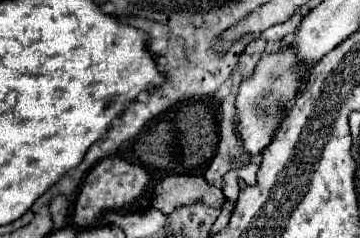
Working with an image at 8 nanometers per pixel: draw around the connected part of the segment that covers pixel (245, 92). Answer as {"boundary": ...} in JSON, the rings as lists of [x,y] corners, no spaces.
{"boundary":[[[279,50],[275,54],[263,56],[263,60],[259,62],[255,74],[241,82],[239,94],[237,94],[237,128],[239,134],[243,138],[245,150],[255,156],[261,154],[263,148],[269,144],[273,132],[277,130],[279,120],[283,118],[283,108],[295,100],[297,92],[299,92],[299,78],[295,74],[291,74],[291,66],[293,66],[293,52],[289,50]]]}

